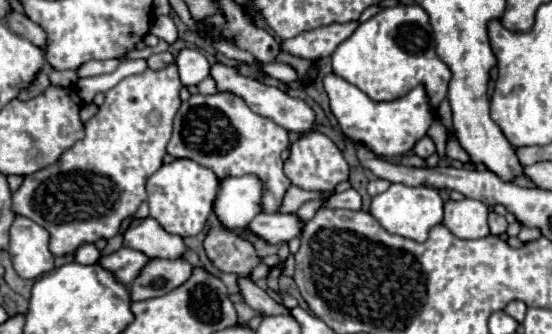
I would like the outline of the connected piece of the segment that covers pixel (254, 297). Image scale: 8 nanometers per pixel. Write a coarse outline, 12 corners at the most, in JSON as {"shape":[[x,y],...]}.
{"shape":[[240,278],[238,288],[244,302],[256,312],[288,314],[250,278]]}

